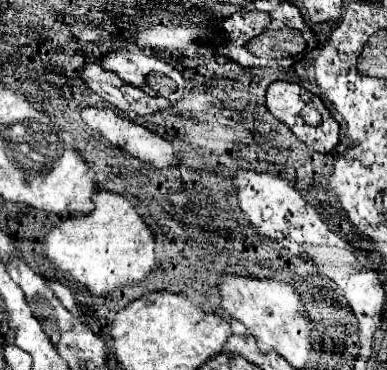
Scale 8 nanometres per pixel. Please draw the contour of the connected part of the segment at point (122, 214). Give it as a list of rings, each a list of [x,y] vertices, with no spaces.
[[[98,192],[95,210],[91,214],[67,218],[53,226],[43,240],[43,256],[53,264],[55,270],[75,280],[85,272],[111,274],[119,270],[121,278],[127,276],[127,286],[145,282],[155,266],[155,238],[151,228],[135,212],[135,208],[119,194]]]

